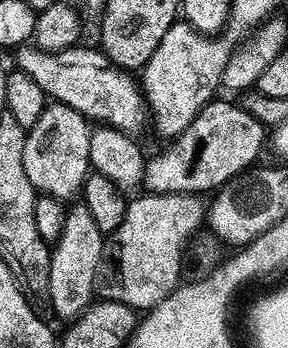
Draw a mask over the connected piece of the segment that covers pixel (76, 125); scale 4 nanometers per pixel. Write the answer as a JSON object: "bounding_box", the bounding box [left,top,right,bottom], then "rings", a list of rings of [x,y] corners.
{"bounding_box":[22,101,92,202],"rings":[[[52,101],[41,112],[37,124],[26,131],[22,164],[29,182],[38,193],[67,202],[82,191],[83,182],[90,171],[89,142],[92,127],[81,112],[65,104]]]}

